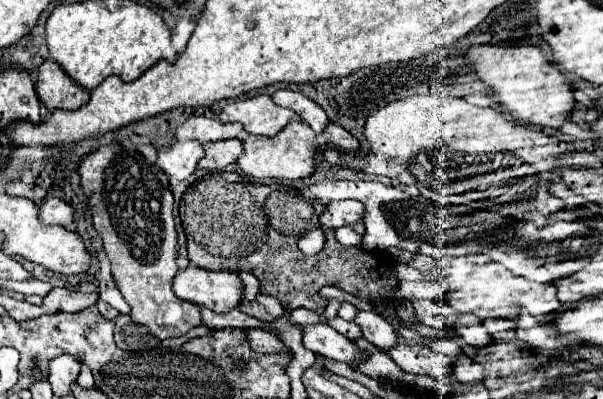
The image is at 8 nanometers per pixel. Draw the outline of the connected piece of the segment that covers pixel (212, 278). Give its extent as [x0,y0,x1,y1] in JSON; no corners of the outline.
[173,266,243,314]

